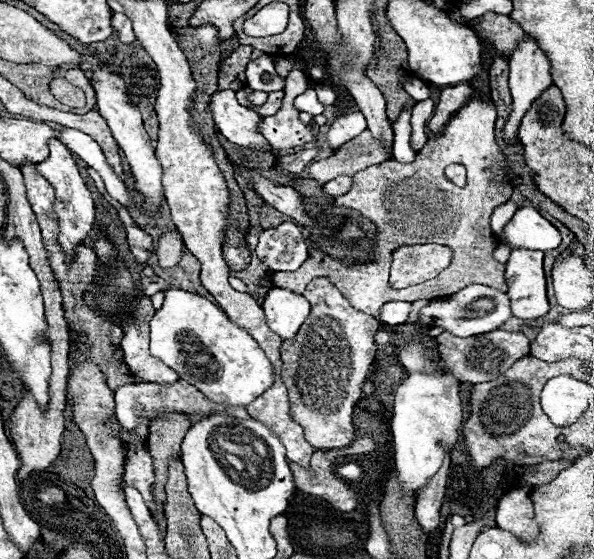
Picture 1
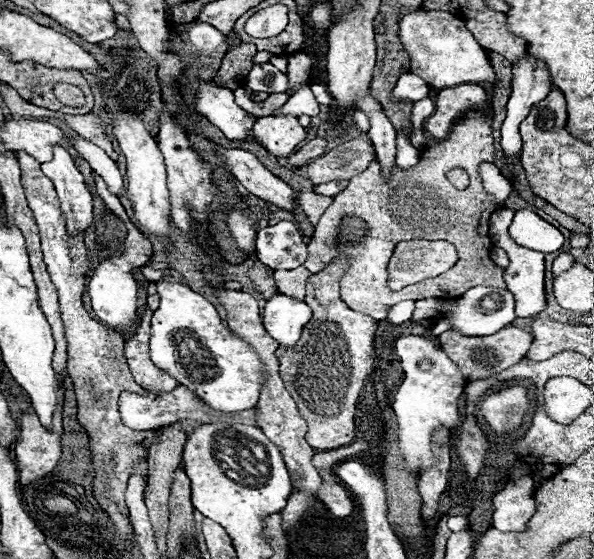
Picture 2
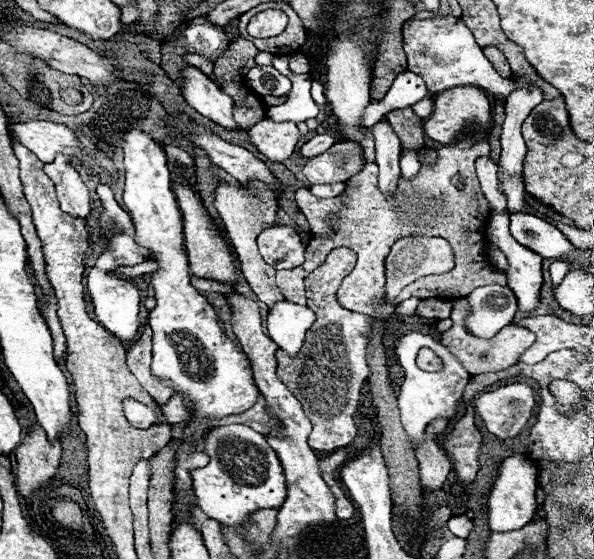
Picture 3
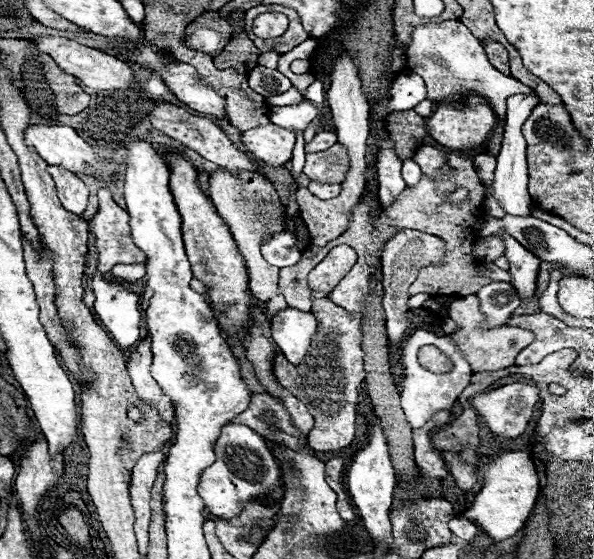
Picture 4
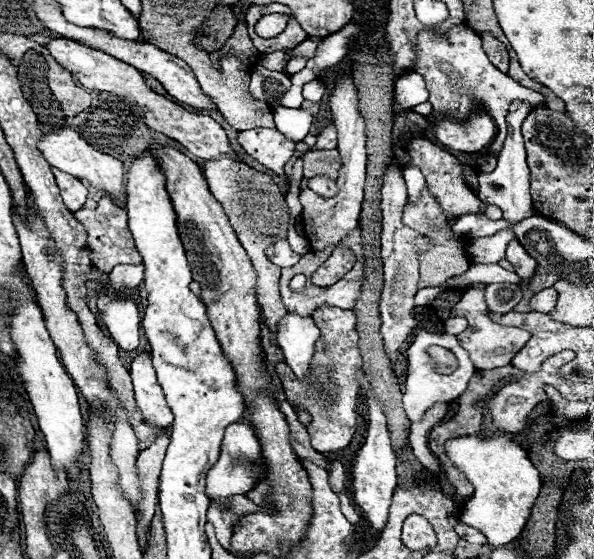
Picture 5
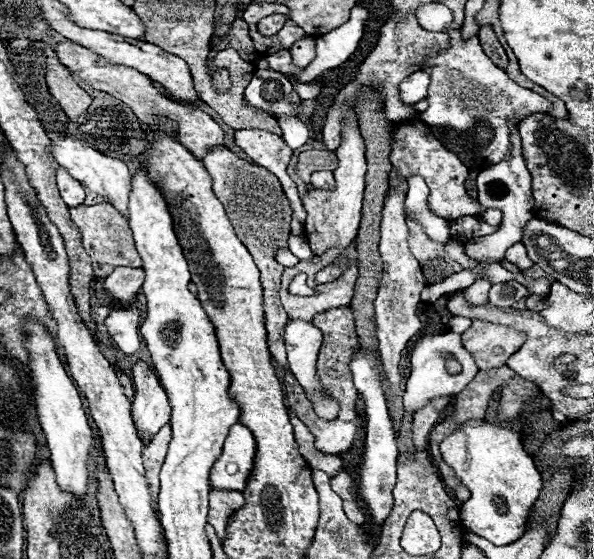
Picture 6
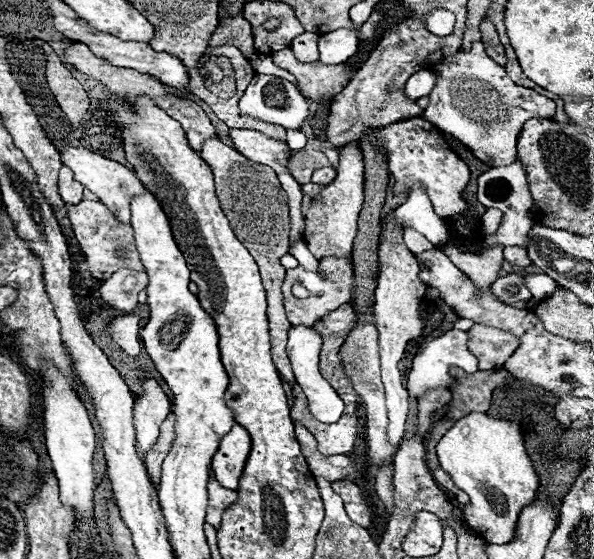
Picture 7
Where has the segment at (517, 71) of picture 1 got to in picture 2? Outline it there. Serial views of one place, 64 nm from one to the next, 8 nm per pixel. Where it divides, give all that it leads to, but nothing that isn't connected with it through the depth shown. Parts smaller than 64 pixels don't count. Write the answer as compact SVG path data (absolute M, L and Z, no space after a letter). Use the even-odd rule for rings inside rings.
M524 56L512 66L512 94L510 94L510 100L508 100L508 114L506 114L506 120L502 124L502 148L504 148L504 154L508 158L516 158L520 154L522 140L520 140L520 134L518 134L518 126L530 114L530 108L538 100L546 98L550 88L552 88L550 74L548 74L548 68L542 60L532 58L532 56Z

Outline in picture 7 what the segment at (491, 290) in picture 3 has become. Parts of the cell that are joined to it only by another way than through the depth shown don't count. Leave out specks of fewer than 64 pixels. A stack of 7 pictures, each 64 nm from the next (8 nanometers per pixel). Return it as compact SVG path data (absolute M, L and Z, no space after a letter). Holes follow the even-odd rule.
M508 274L504 278L498 278L492 284L492 294L502 304L512 304L518 300L530 300L532 298L530 290L522 284L522 276L518 276L518 274Z

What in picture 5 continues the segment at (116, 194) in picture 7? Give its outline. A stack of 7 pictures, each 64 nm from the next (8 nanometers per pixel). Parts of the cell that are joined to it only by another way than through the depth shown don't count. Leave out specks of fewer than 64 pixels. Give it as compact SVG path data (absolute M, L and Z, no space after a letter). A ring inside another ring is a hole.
M62 128L58 132L50 132L50 134L42 134L42 138L38 140L38 150L44 154L44 158L50 162L50 166L68 172L76 178L86 178L90 180L90 184L106 194L114 194L120 200L124 200L124 164L108 154L102 154L98 150L94 150L76 130L72 128Z

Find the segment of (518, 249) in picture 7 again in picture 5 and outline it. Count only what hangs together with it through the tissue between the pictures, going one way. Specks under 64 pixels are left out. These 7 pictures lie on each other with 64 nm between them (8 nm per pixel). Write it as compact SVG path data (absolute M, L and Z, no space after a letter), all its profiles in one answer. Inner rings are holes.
M512 240L508 244L506 260L514 266L514 272L520 276L518 284L522 284L522 288L526 288L528 282L530 282L530 278L534 276L534 270L538 266L538 262L522 248L522 244L518 244L518 240Z

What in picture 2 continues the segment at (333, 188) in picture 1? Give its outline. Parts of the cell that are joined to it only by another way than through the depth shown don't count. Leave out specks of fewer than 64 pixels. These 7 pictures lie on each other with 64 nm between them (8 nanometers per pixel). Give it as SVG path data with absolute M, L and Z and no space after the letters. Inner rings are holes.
M334 180L334 182L326 182L326 184L316 186L316 194L320 194L320 196L336 196L336 194L340 194L346 186L348 186L348 180Z

